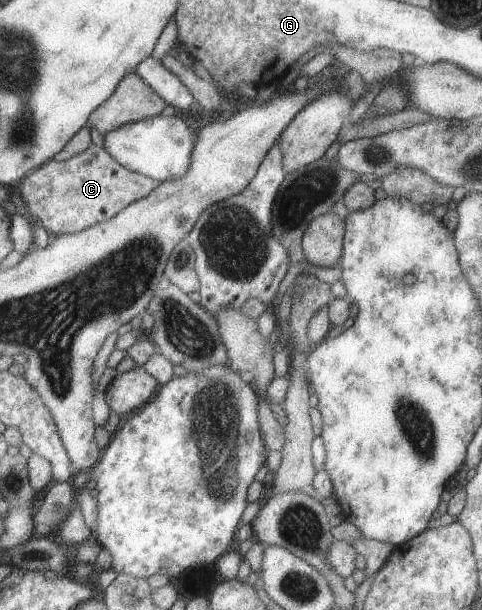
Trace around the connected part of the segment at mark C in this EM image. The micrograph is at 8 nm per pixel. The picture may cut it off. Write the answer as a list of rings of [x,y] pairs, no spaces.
[[[91,144],[65,161],[47,161],[19,182],[18,192],[27,204],[26,213],[51,237],[77,233],[110,220],[127,204],[146,196],[157,182],[120,166],[102,147]]]

